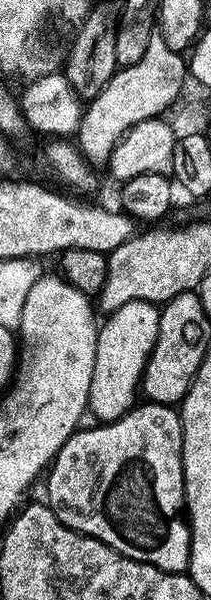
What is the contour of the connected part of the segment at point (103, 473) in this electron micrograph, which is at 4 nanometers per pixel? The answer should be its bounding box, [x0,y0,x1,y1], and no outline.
[46,402,192,574]

